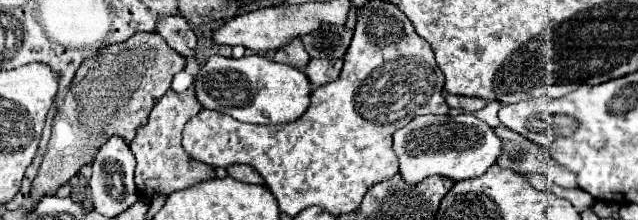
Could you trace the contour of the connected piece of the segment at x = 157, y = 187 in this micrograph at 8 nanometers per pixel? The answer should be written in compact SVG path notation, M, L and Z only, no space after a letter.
M190 85L186 91L176 93L172 89L168 89L152 107L148 123L142 125L134 137L134 141L130 143L130 151L136 157L136 185L138 185L138 193L142 199L154 199L160 193L174 193L180 189L188 189L196 183L214 179L214 167L200 163L196 159L192 159L180 143L182 137L182 129L188 123L188 119L192 119L196 113L200 113L202 103L196 99L196 91L194 85Z

